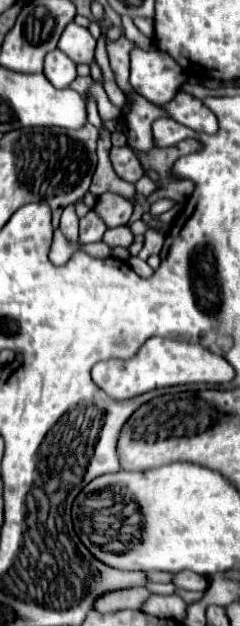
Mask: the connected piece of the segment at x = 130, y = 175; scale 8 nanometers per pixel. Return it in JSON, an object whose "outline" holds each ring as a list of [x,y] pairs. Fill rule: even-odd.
{"outline":[[[127,145],[125,147],[113,147],[111,149],[111,163],[113,163],[115,173],[121,179],[129,181],[129,183],[137,183],[145,175],[145,169],[143,169],[139,157]]]}

